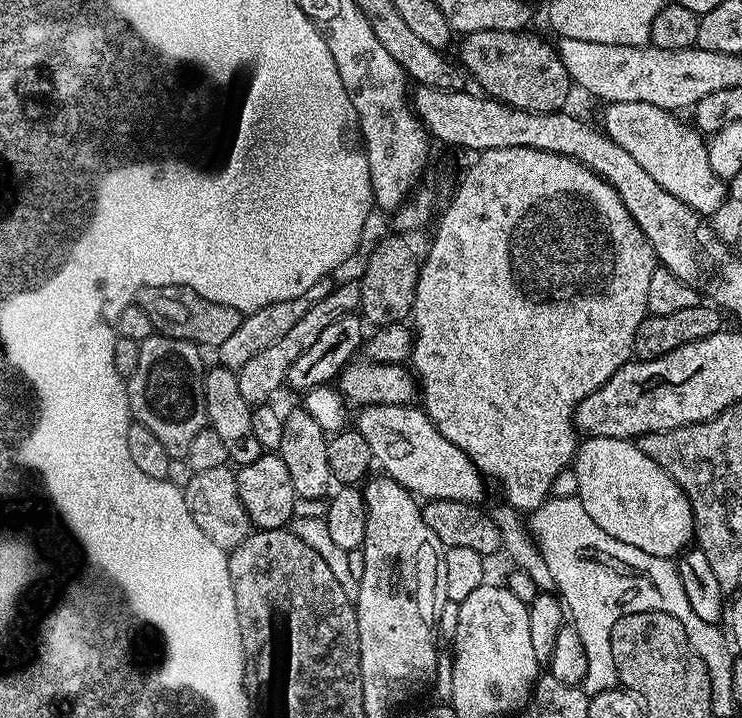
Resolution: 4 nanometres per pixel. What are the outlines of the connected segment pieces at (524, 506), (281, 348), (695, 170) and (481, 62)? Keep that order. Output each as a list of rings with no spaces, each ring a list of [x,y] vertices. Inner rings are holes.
[[[508,148],[508,164],[496,164],[496,168],[488,164],[488,176],[480,180],[480,188],[488,188],[488,192],[480,192],[480,196],[464,196],[464,192],[459,192],[460,200],[451,197],[447,206],[452,210],[452,224],[456,224],[456,220],[460,220],[460,224],[456,224],[456,228],[444,224],[448,244],[444,244],[444,232],[434,232],[440,237],[440,244],[430,244],[428,257],[423,257],[410,317],[411,327],[416,327],[411,341],[410,368],[418,381],[419,399],[424,399],[423,410],[442,438],[462,449],[489,481],[500,483],[510,507],[530,514],[552,496],[556,476],[573,463],[578,447],[578,428],[574,423],[577,408],[633,359],[638,326],[649,315],[646,294],[650,290],[650,274],[654,274],[658,261],[646,234],[642,234],[622,198],[618,198],[614,186],[574,158],[533,148],[525,152]],[[520,308],[536,308],[536,312],[524,312],[524,320],[520,320]]]
[[[353,278],[348,280],[344,285],[333,287],[332,293],[324,298],[316,306],[307,310],[302,315],[301,320],[296,326],[291,327],[290,332],[278,342],[274,342],[268,349],[262,350],[259,356],[246,362],[238,371],[240,377],[240,389],[242,390],[242,398],[247,404],[257,406],[259,404],[269,403],[273,398],[272,395],[281,387],[285,387],[288,379],[288,371],[290,366],[297,360],[301,354],[310,346],[314,346],[316,341],[316,333],[326,330],[326,326],[330,326],[338,318],[343,316],[351,316],[360,307],[360,281]]]
[[[647,102],[605,103],[602,109],[603,132],[618,142],[618,146],[622,146],[622,150],[626,150],[626,154],[630,154],[630,158],[634,158],[634,162],[638,162],[638,166],[642,166],[642,170],[646,170],[646,174],[662,186],[662,190],[674,194],[674,198],[704,218],[723,206],[724,200],[726,202],[726,184],[710,166],[705,133],[691,123],[683,124],[675,111],[660,109]]]
[[[486,30],[469,32],[460,44],[460,60],[464,68],[476,79],[475,87],[485,96],[500,100],[518,110],[531,112],[559,112],[567,109],[568,95],[574,83],[557,49],[540,36],[528,36],[527,31],[505,32]]]

